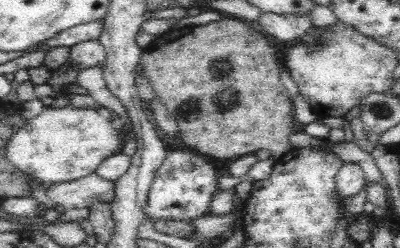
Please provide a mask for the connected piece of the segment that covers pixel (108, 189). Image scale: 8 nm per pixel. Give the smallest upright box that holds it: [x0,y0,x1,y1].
[46,172,116,210]

